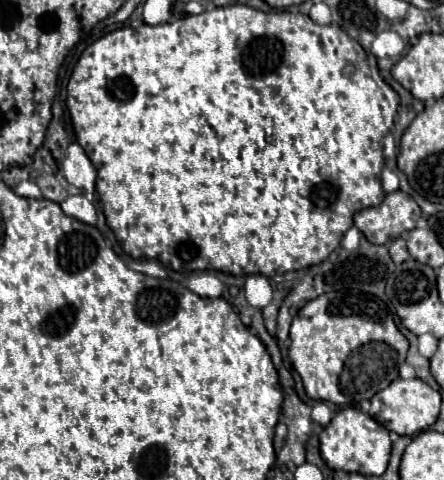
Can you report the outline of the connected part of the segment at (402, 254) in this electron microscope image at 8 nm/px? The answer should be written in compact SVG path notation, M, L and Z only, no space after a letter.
M398 237L390 243L390 255L392 255L392 261L394 263L402 263L406 261L410 255L408 255L408 249L406 249L406 239L404 237Z

